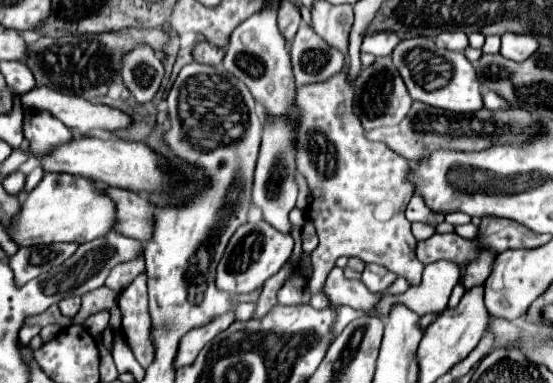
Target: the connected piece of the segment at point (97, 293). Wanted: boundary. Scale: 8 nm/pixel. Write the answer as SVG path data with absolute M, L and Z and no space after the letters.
M107 286L95 288L81 296L81 306L73 318L73 323L83 325L85 320L95 314L97 310L111 310L117 304L117 292L113 292Z

